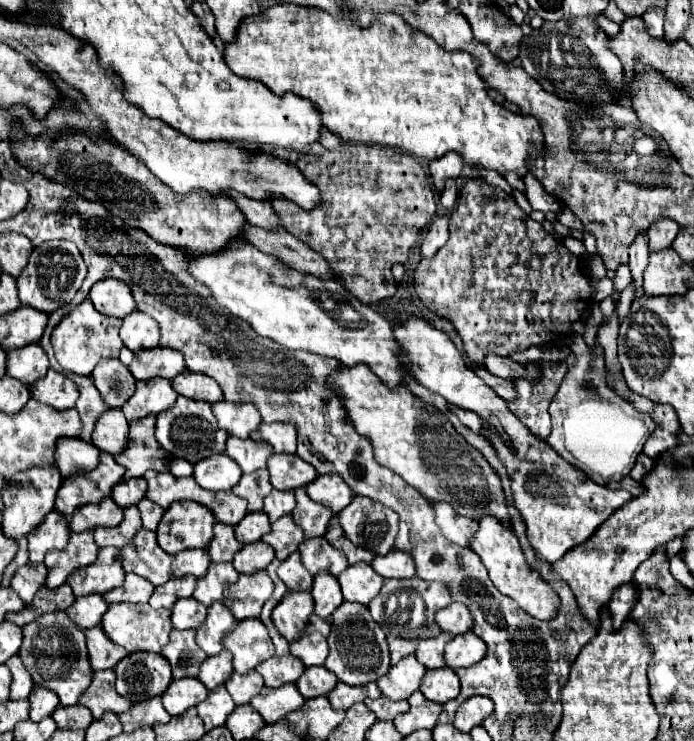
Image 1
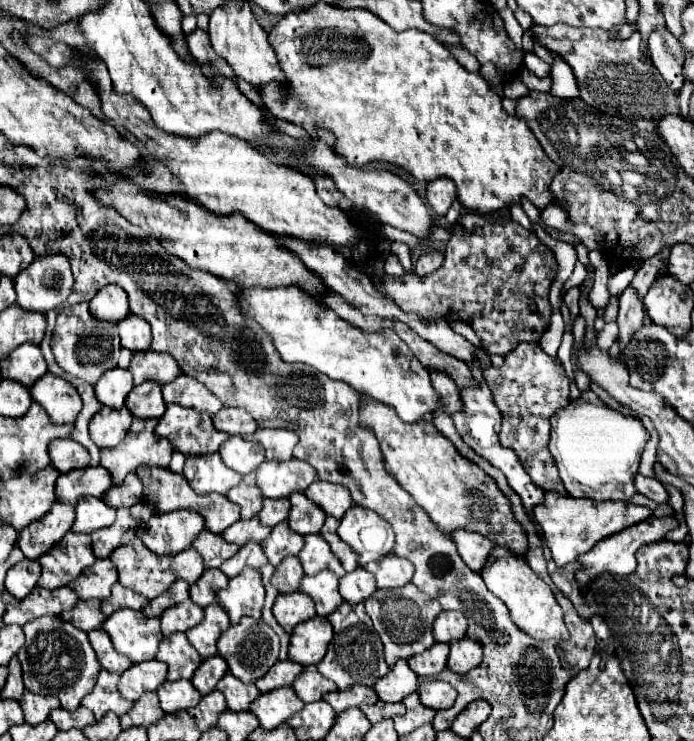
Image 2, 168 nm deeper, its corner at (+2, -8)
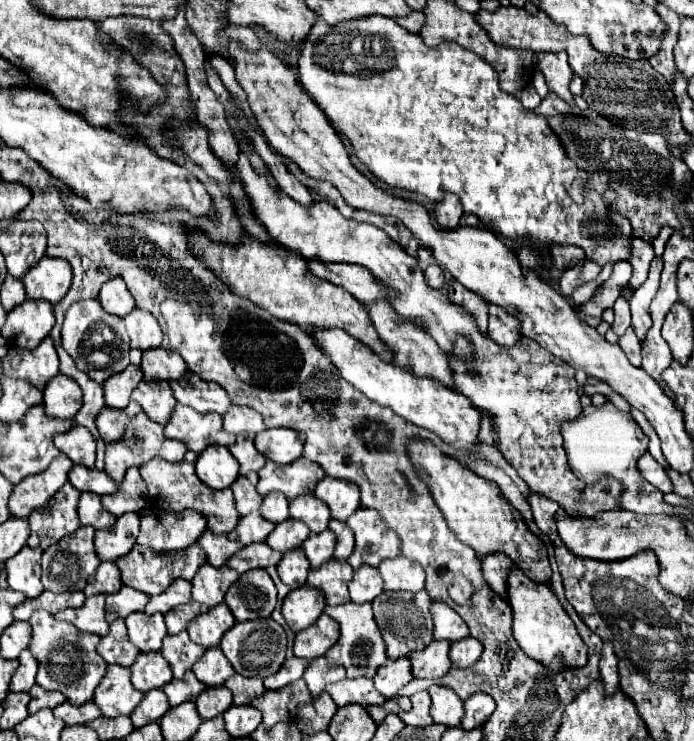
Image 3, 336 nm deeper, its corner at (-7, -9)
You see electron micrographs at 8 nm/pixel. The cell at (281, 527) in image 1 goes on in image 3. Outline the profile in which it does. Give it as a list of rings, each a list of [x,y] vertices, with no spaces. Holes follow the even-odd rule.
[[[286,519],[282,523],[276,525],[276,529],[268,535],[266,543],[274,549],[274,551],[280,551],[280,553],[286,553],[290,549],[298,549],[306,537],[310,535],[310,529],[302,523],[302,521],[296,521],[296,519]]]

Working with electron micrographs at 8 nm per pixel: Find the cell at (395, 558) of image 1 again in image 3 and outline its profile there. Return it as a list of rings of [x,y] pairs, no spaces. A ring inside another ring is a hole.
[[[394,557],[394,559],[384,559],[378,567],[382,579],[384,579],[384,589],[386,591],[412,591],[418,593],[424,589],[424,569],[422,565],[406,559],[406,557]]]

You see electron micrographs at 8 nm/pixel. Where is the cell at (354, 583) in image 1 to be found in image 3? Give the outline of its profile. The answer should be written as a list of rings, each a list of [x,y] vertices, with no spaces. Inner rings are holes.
[[[360,567],[354,571],[354,579],[350,581],[350,599],[354,603],[368,603],[376,599],[384,591],[382,577],[374,567]]]

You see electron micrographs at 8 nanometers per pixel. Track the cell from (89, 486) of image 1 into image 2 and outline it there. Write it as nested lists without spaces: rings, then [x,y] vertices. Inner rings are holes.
[[[87,466],[83,470],[71,470],[57,480],[57,500],[75,506],[81,496],[101,498],[105,490],[113,486],[109,470],[103,466]]]

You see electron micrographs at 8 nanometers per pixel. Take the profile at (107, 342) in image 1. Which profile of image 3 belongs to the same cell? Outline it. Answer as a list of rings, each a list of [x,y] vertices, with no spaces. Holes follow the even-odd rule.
[[[96,299],[76,301],[70,305],[62,325],[62,345],[68,351],[68,355],[76,361],[76,365],[96,383],[102,383],[112,375],[112,363],[114,363],[114,373],[130,365],[128,361],[130,337],[126,335],[124,319],[106,313]]]

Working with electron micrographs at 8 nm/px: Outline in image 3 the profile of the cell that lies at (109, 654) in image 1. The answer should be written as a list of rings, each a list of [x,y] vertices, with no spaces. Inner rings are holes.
[[[116,619],[110,625],[110,633],[104,635],[98,643],[98,653],[104,657],[106,663],[130,667],[138,657],[138,647],[134,647],[126,635],[124,619]]]

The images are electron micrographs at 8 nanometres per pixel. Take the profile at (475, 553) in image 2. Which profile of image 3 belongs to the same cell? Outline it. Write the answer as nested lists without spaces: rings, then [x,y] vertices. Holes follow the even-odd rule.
[[[492,553],[492,555],[488,555],[488,557],[482,559],[484,579],[496,591],[496,595],[502,597],[502,599],[506,599],[506,601],[508,601],[506,575],[510,575],[510,567],[514,567],[514,563],[504,553]]]

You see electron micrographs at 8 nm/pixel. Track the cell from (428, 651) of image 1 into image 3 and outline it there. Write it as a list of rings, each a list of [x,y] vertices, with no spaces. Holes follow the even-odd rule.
[[[432,641],[424,647],[424,651],[414,651],[414,655],[408,655],[412,663],[412,675],[418,679],[436,679],[446,675],[452,665],[448,649],[450,641]]]

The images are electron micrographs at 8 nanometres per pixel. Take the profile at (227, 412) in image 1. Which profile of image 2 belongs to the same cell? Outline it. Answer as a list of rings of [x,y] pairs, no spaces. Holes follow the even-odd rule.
[[[221,408],[215,416],[213,416],[213,424],[217,430],[227,432],[227,434],[253,434],[253,430],[257,430],[257,422],[241,408]]]

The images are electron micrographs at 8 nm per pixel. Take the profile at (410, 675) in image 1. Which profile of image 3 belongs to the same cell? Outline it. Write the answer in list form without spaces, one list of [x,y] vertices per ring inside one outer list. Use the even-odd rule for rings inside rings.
[[[402,657],[402,659],[396,659],[396,661],[386,661],[386,667],[378,667],[372,683],[374,687],[386,695],[388,699],[390,697],[396,697],[396,693],[408,685],[412,681],[412,671],[410,671],[410,659],[408,657]]]

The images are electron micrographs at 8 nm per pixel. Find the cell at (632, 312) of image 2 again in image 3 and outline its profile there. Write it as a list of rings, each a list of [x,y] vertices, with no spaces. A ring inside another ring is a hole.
[[[632,327],[620,337],[618,345],[622,347],[622,351],[626,353],[626,357],[630,359],[630,363],[632,363],[634,367],[640,367],[640,365],[642,365],[642,355],[640,355],[642,347],[640,347],[640,341],[638,341],[638,337],[634,335]]]

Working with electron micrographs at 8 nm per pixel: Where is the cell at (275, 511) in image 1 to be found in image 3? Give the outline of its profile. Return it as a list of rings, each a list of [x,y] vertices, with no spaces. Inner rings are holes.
[[[272,491],[270,495],[264,495],[262,499],[262,507],[260,507],[260,515],[272,523],[282,523],[284,519],[290,517],[288,513],[288,499],[278,493],[278,491]]]

